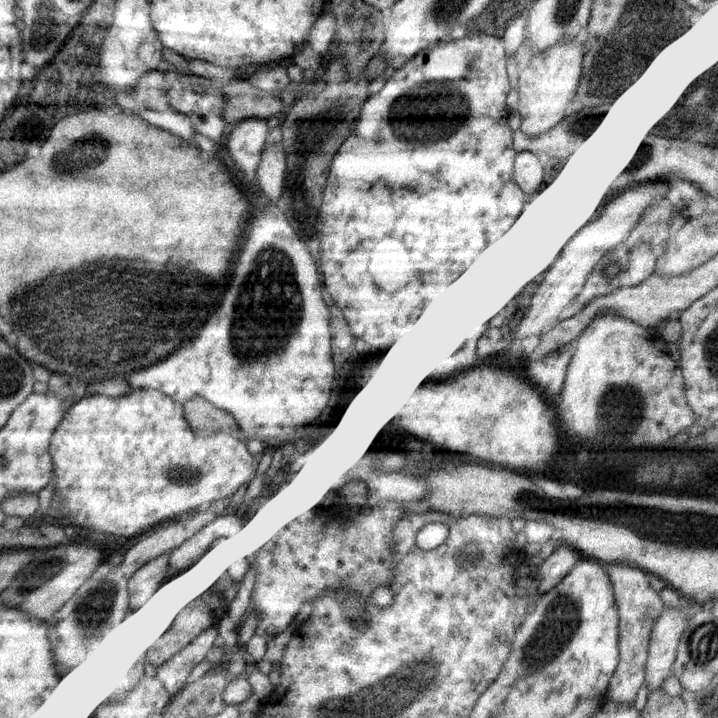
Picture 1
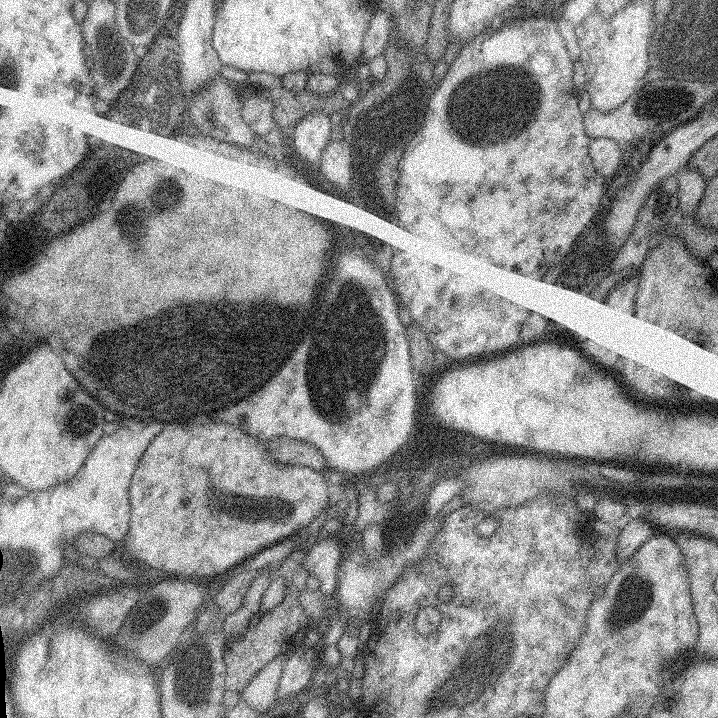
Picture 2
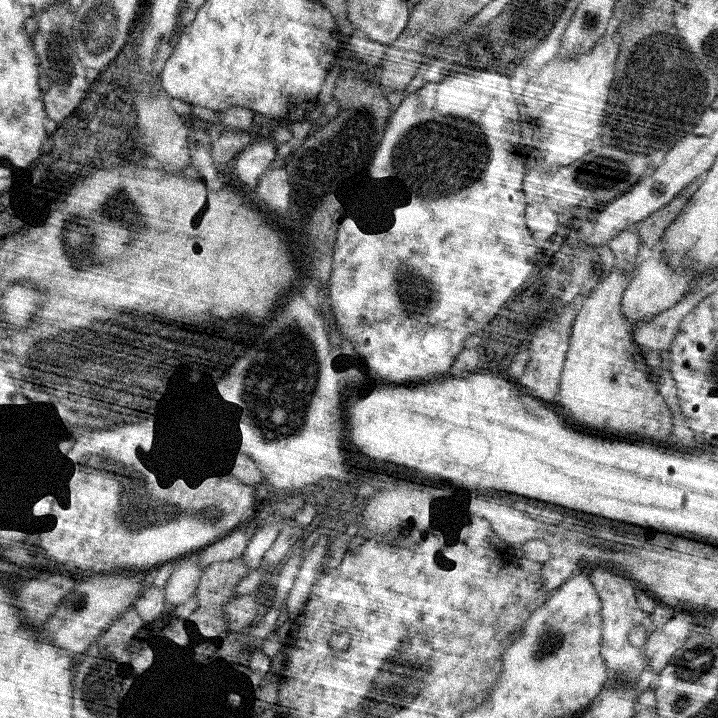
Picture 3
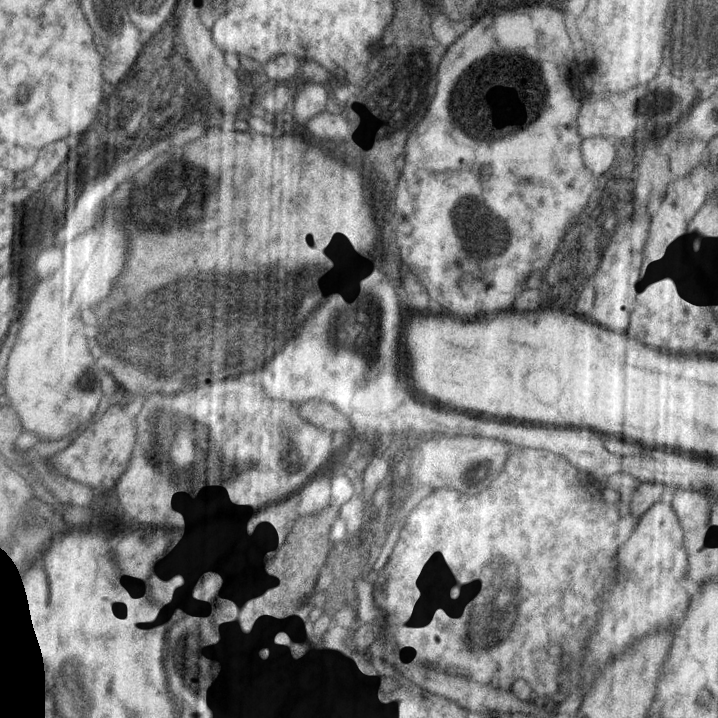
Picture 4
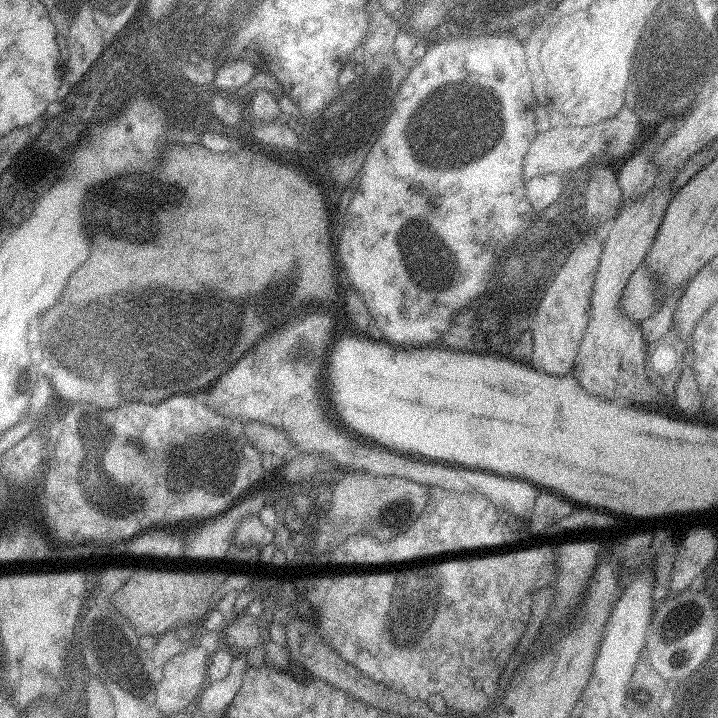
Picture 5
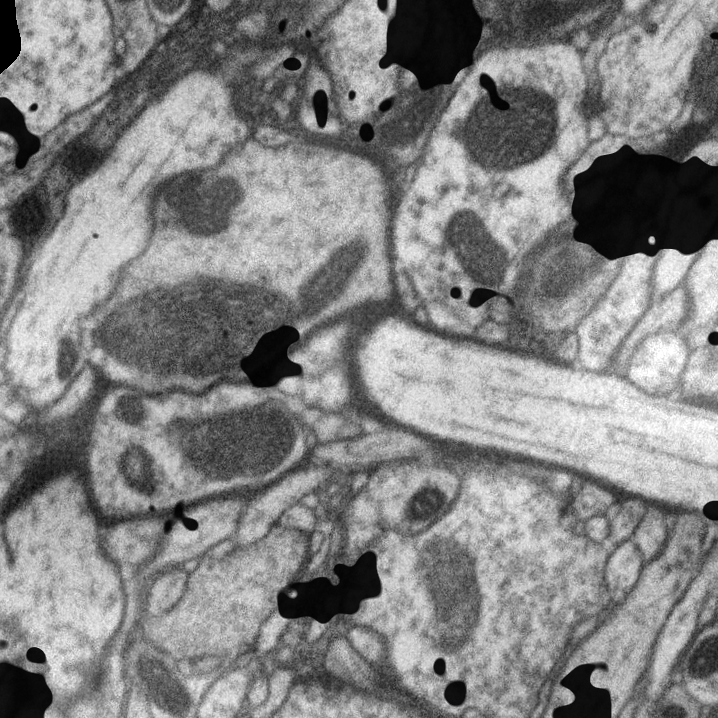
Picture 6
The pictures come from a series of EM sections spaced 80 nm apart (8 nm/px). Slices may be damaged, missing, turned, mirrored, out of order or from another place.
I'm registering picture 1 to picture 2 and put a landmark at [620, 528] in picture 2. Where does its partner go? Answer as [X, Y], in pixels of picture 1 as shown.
[556, 547]

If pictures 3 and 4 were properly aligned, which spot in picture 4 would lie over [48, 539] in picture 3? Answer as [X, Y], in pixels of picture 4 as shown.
[127, 503]

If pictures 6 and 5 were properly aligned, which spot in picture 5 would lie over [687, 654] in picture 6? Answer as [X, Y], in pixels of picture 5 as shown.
[649, 626]

